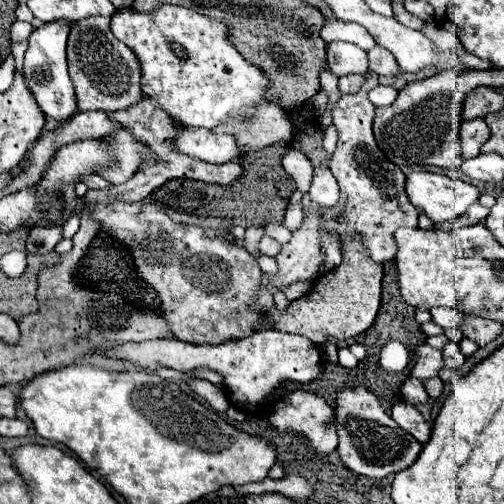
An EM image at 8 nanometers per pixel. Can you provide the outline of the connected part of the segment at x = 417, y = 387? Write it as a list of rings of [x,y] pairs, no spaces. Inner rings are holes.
[[[412,377],[404,383],[404,387],[402,387],[402,395],[404,395],[404,399],[406,399],[408,403],[412,403],[412,405],[426,403],[426,399],[428,399],[428,393],[426,393],[422,381],[412,379]]]

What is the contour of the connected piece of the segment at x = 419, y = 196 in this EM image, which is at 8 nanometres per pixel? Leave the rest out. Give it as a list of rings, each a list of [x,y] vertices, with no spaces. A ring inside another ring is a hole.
[[[410,173],[406,179],[406,195],[410,199],[410,203],[420,209],[426,217],[430,217],[434,223],[444,223],[444,221],[452,221],[456,217],[460,217],[472,203],[478,201],[480,191],[476,185],[460,181],[460,179],[450,179],[446,175],[438,175],[438,173]]]

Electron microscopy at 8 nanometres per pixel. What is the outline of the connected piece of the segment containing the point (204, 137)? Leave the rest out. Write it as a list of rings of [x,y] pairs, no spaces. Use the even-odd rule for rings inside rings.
[[[186,127],[176,139],[176,149],[208,163],[226,163],[238,155],[236,139],[232,135],[216,135],[208,129]]]

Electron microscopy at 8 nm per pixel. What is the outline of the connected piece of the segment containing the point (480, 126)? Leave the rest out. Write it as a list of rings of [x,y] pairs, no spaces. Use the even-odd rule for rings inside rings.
[[[472,119],[462,123],[462,145],[472,147],[474,145],[474,155],[480,153],[480,147],[488,141],[490,129],[484,119]]]

